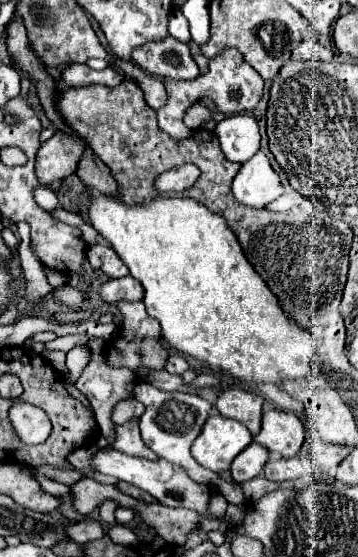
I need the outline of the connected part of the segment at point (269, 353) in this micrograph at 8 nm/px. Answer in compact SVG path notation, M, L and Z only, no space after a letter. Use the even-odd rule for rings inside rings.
M90 148L82 154L76 174L84 186L104 194L92 200L88 212L90 222L112 244L130 274L142 284L146 312L160 322L162 338L172 348L208 364L210 368L220 368L244 386L256 386L258 382L282 384L286 380L310 376L314 358L310 332L294 324L294 320L282 310L282 304L250 266L234 232L220 214L214 214L204 204L188 198L156 198L140 206L126 206L118 198L110 198L120 194L118 182L110 168L92 156Z

